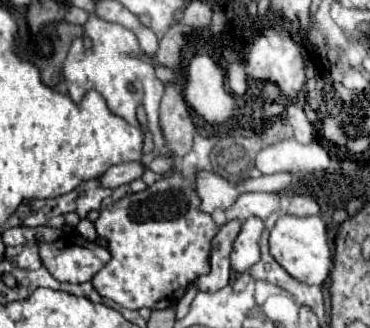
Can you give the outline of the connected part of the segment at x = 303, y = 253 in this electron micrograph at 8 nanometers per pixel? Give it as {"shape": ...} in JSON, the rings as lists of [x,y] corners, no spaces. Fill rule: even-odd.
{"shape":[[[292,214],[280,216],[270,232],[270,254],[296,280],[306,284],[322,284],[332,266],[332,254],[328,248],[328,234],[324,220],[320,216],[306,216],[306,218]]]}

